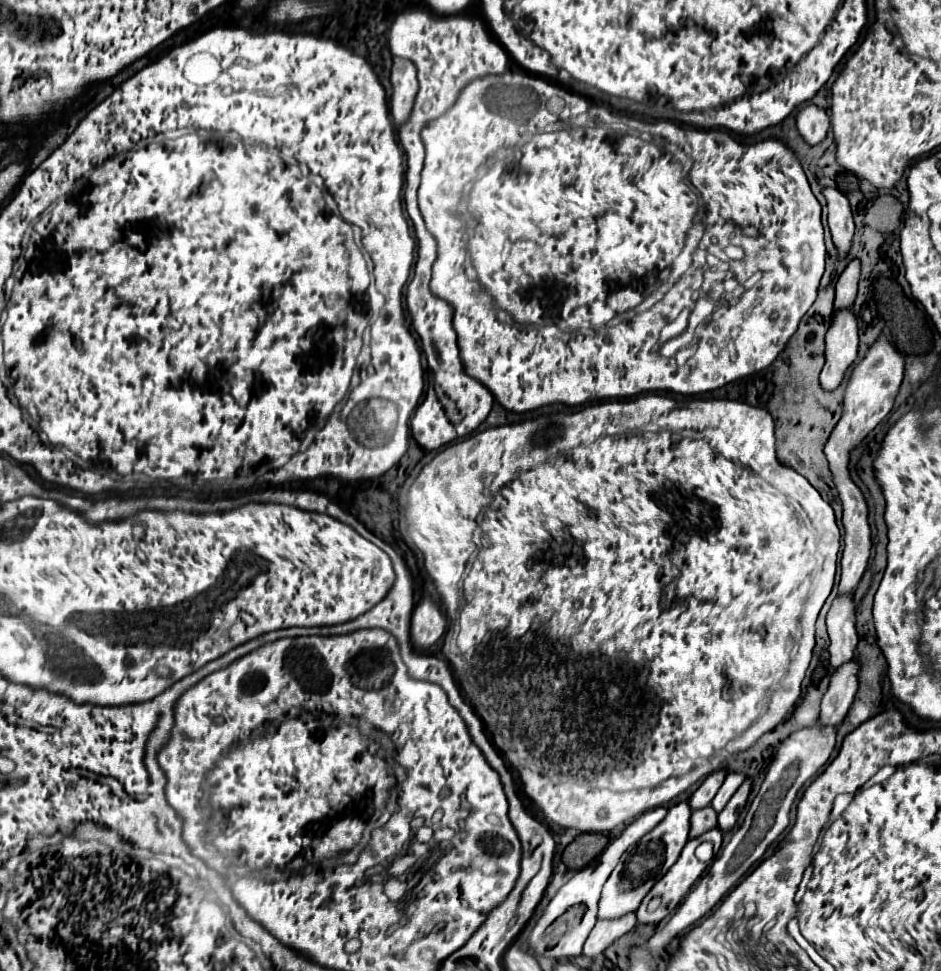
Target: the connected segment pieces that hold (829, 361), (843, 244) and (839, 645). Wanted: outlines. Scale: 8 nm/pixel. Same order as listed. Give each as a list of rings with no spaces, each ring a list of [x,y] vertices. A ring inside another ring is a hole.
[[[834,310],[826,330],[826,364],[820,372],[820,384],[836,390],[844,372],[858,356],[858,318],[854,310]]]
[[[822,188],[822,196],[826,198],[828,206],[828,226],[832,232],[832,240],[838,248],[838,254],[846,256],[854,234],[854,222],[848,198],[836,188]]]
[[[840,594],[834,598],[826,626],[830,634],[830,668],[838,668],[840,664],[854,658],[854,650],[858,644],[856,636],[856,614],[854,614],[854,600],[850,594]]]

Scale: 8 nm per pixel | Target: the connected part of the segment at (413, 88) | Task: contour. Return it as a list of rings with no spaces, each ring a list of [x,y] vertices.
[[[392,56],[390,82],[392,82],[390,112],[392,112],[394,124],[400,126],[406,120],[406,114],[410,114],[410,106],[412,106],[414,96],[418,92],[414,62],[408,62],[408,58]]]

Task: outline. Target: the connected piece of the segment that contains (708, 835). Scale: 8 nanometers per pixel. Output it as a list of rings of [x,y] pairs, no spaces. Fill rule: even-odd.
[[[716,826],[708,832],[704,832],[702,836],[688,840],[688,844],[684,846],[678,862],[658,880],[658,886],[654,886],[654,890],[648,892],[648,896],[642,900],[640,908],[636,910],[636,916],[638,916],[640,924],[658,924],[662,918],[666,918],[680,904],[680,900],[688,894],[692,884],[704,874],[704,870],[708,868],[708,862],[700,862],[694,856],[694,850],[704,840],[714,842],[714,846],[718,850],[718,846],[722,844],[722,830]],[[656,894],[662,896],[662,904],[654,912],[648,912],[648,902]]]

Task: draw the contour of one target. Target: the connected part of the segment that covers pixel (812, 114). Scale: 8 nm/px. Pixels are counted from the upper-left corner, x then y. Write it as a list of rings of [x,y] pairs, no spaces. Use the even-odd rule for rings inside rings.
[[[808,104],[798,112],[796,126],[798,126],[798,132],[804,136],[804,140],[814,146],[824,140],[828,128],[830,128],[830,118],[822,108]]]

